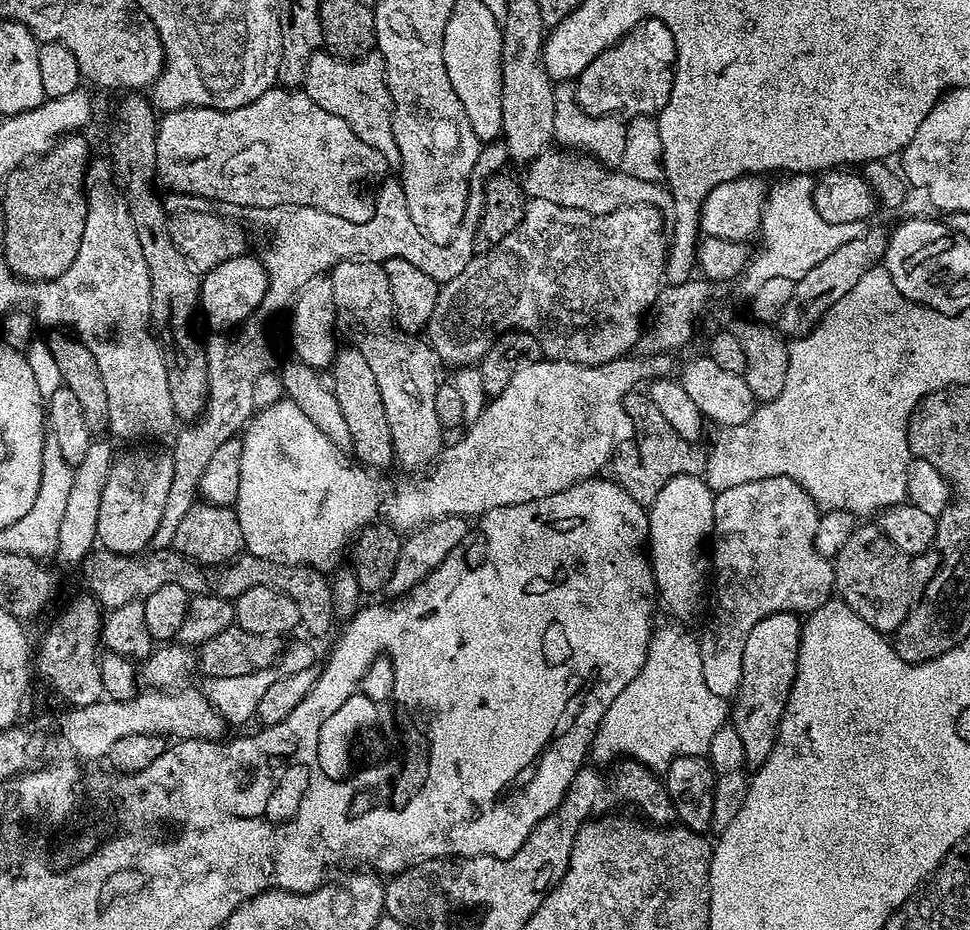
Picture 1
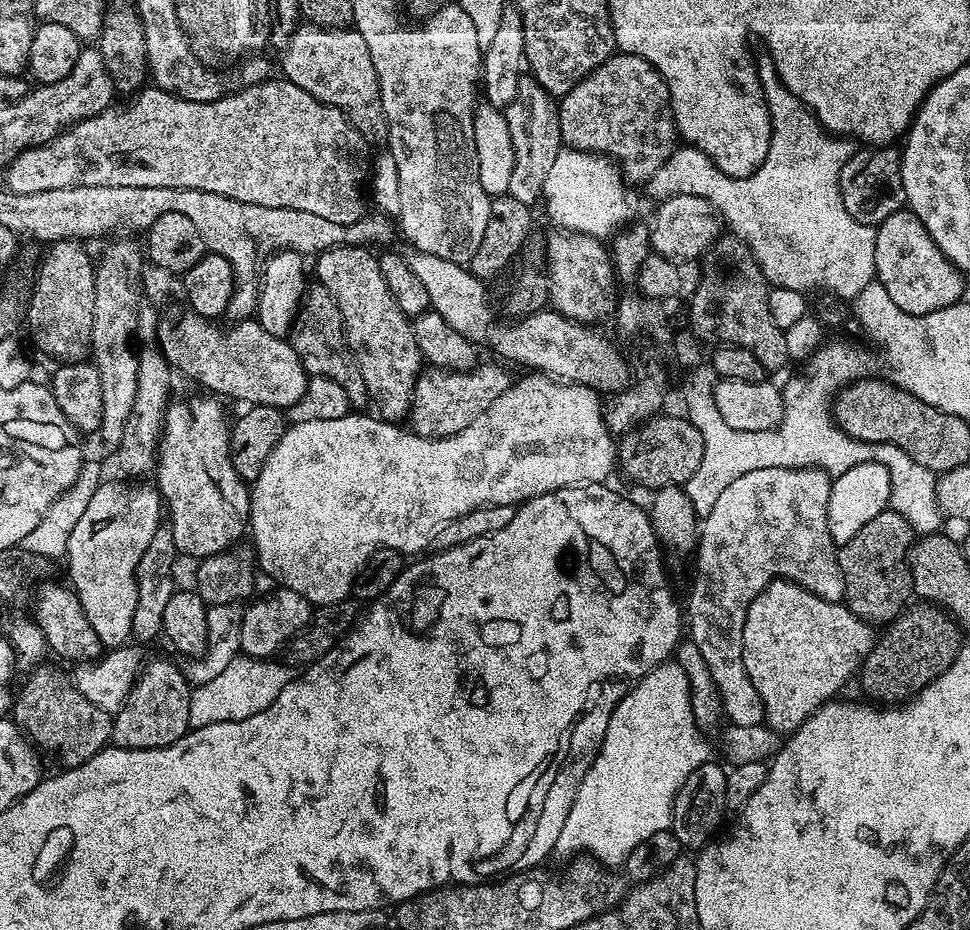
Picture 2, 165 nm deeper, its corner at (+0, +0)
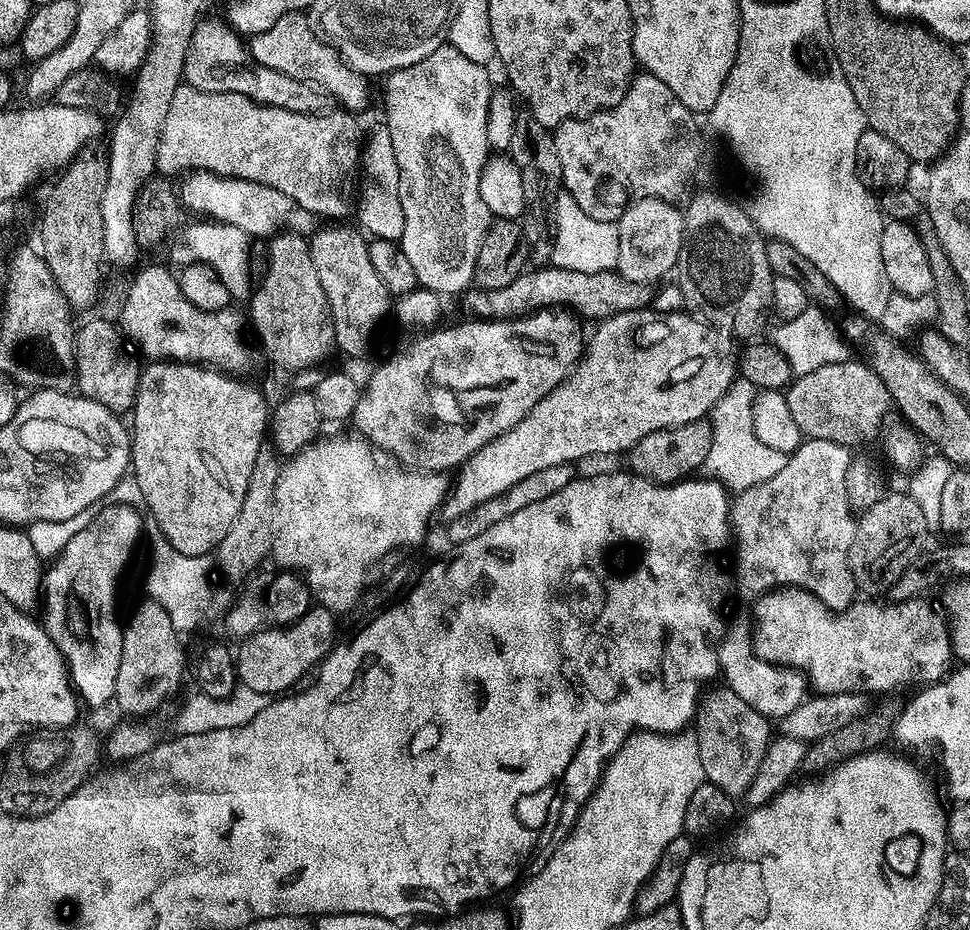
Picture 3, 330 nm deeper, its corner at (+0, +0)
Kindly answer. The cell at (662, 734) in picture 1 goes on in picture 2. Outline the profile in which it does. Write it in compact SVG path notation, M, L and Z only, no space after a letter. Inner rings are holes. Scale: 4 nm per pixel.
M665 662L656 665L654 670L643 673L640 679L635 681L632 687L617 699L616 708L608 714L606 734L600 741L600 749L594 753L592 765L584 769L582 782L576 785L574 802L568 808L566 822L560 826L560 833L554 842L555 855L557 857L560 855L568 856L567 858L576 858L581 854L587 854L601 865L607 866L609 864L610 867L619 869L635 853L636 849L646 842L646 838L650 838L650 834L669 831L672 827L674 798L678 794L678 790L682 790L682 782L686 782L686 778L690 778L690 774L694 774L694 770L698 770L698 766L709 763L708 744L704 741L704 737L706 737L705 733L696 724L694 712L691 709L690 682L687 680L685 671L675 662Z

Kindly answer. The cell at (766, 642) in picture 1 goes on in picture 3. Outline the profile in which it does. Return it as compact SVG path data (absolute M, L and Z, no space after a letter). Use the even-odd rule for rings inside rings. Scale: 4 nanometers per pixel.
M777 586L773 588L771 592L765 592L763 596L755 601L756 625L753 623L750 628L752 649L756 652L756 656L765 660L767 664L783 666L789 670L799 670L806 677L811 691L821 696L833 696L834 694L842 694L843 692L858 692L861 694L869 694L868 692L892 692L895 688L906 687L907 684L916 684L915 686L937 684L939 680L942 680L945 676L949 675L950 669L954 664L952 634L949 621L945 619L939 611L936 613L926 601L927 599L917 598L914 600L887 602L888 604L880 604L884 602L864 602L868 604L854 602L849 608L841 608L837 610L826 607L817 596L810 594L806 590L802 590L801 588L790 588L787 586Z

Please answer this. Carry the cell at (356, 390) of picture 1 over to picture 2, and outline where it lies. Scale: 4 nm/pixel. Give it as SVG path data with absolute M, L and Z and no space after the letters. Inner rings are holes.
M318 282L307 285L296 317L292 322L290 343L309 377L321 376L338 382L339 386L345 390L346 398L349 399L353 409L364 410L360 408L369 407L366 382L362 382L362 374L358 370L352 351L348 349L338 302L334 302L334 298L330 298L330 290L326 290L326 286L322 286Z

